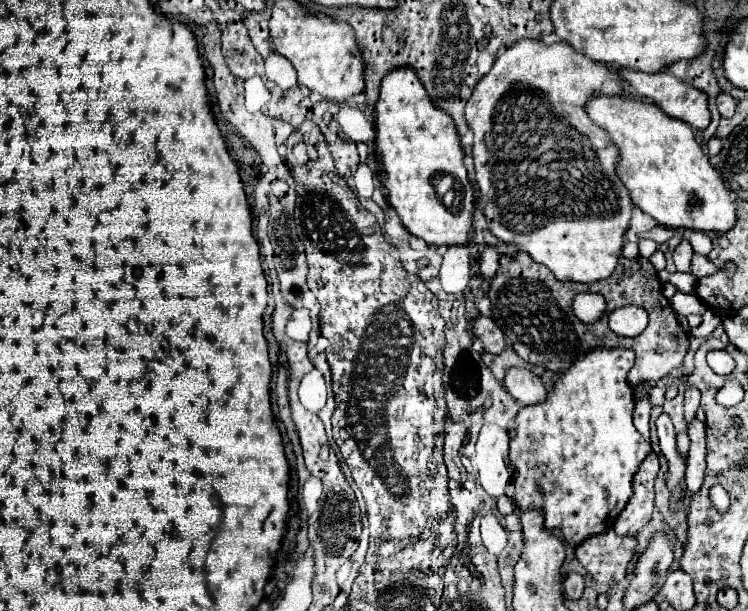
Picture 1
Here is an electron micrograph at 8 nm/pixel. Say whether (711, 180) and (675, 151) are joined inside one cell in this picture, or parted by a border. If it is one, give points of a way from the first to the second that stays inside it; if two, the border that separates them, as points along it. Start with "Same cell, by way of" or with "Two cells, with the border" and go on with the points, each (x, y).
Same cell, by way of (702, 173)

